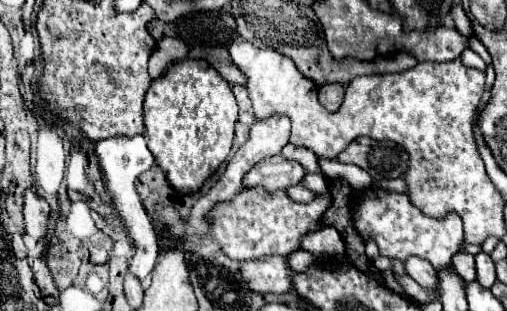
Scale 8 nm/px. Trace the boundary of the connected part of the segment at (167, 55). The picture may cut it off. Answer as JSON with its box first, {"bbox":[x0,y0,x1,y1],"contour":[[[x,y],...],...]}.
{"bbox":[149,38,187,78],"contour":[[[163,38],[157,44],[157,50],[153,52],[151,60],[149,60],[149,74],[153,78],[159,78],[163,74],[163,70],[167,68],[167,64],[177,62],[181,58],[187,56],[187,46],[177,40],[177,38]]]}

